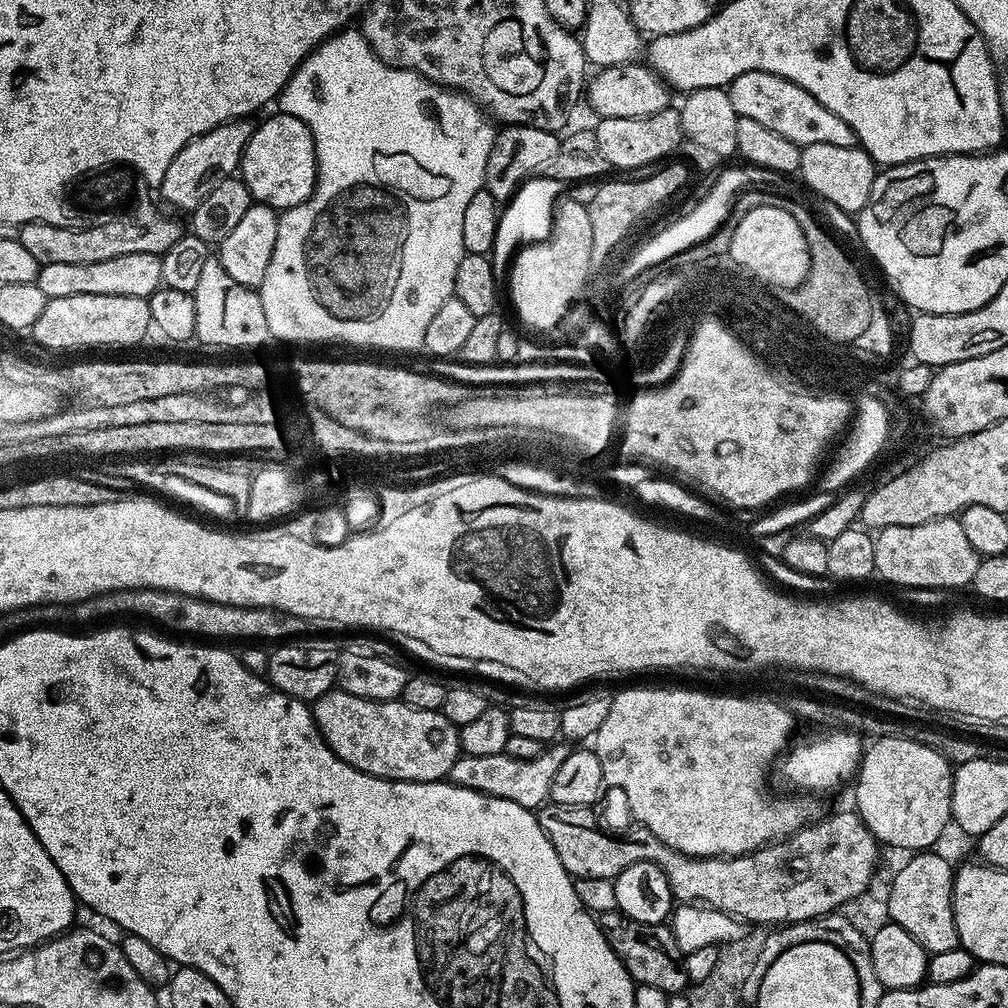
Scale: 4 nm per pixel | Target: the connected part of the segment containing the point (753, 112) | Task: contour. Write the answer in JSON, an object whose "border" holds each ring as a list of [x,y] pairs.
{"border":[[[750,70],[746,74],[738,74],[726,88],[730,102],[734,102],[734,110],[740,118],[751,118],[766,130],[774,130],[774,134],[782,134],[782,138],[790,138],[800,149],[806,146],[846,146],[857,147],[858,141],[854,130],[838,118],[814,94],[802,90],[794,82],[782,78],[778,74],[770,74],[762,70]]]}

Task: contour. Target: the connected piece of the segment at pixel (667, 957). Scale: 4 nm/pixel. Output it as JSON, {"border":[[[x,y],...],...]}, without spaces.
{"border":[[[618,910],[599,913],[598,923],[610,950],[614,950],[636,984],[658,986],[658,990],[669,994],[683,993],[689,987],[688,971],[684,965],[686,954],[678,950],[678,942],[674,942],[674,934],[667,923],[634,922]]]}

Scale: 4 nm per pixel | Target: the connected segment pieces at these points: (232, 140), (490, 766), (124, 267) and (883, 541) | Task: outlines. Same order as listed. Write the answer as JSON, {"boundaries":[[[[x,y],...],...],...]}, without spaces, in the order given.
{"boundaries":[[[[248,118],[231,120],[220,124],[206,134],[197,136],[188,143],[186,148],[178,150],[174,162],[164,175],[163,185],[159,189],[159,192],[161,191],[159,199],[165,205],[180,204],[184,214],[191,213],[196,204],[202,202],[202,198],[206,198],[206,194],[210,194],[214,186],[218,186],[218,182],[222,182],[237,171],[239,162],[244,157],[246,146],[252,137],[253,126],[253,121]]],[[[556,742],[545,747],[544,752],[533,760],[514,758],[505,751],[498,754],[461,754],[454,766],[450,766],[447,779],[459,788],[469,788],[487,796],[502,798],[506,802],[514,802],[529,810],[536,810],[549,803],[554,778],[562,767],[562,762],[566,762],[569,751],[567,743]]],[[[122,254],[121,257],[94,263],[54,262],[41,265],[36,284],[49,299],[70,297],[73,294],[114,294],[148,299],[163,285],[162,266],[154,254]]],[[[947,516],[918,526],[886,526],[875,533],[875,575],[901,584],[904,590],[938,588],[956,590],[971,585],[981,562],[980,553],[970,546],[970,538],[959,519]]]]}

